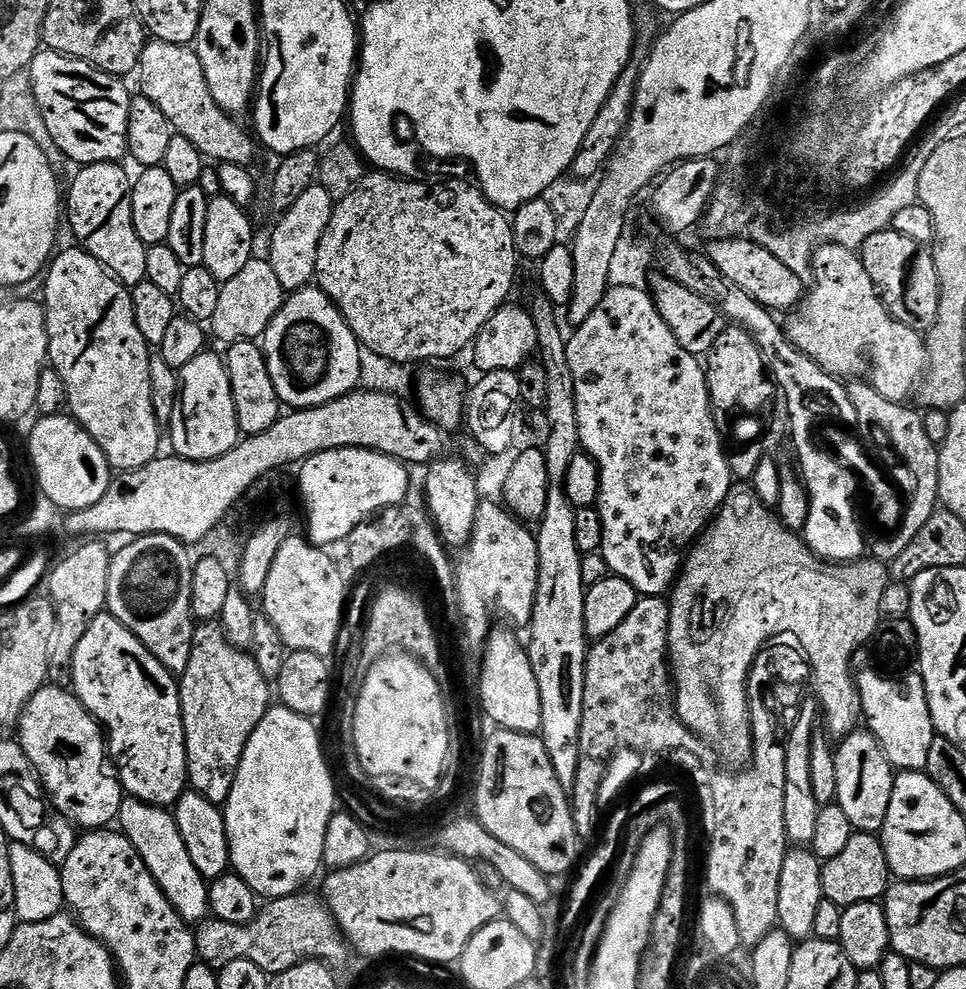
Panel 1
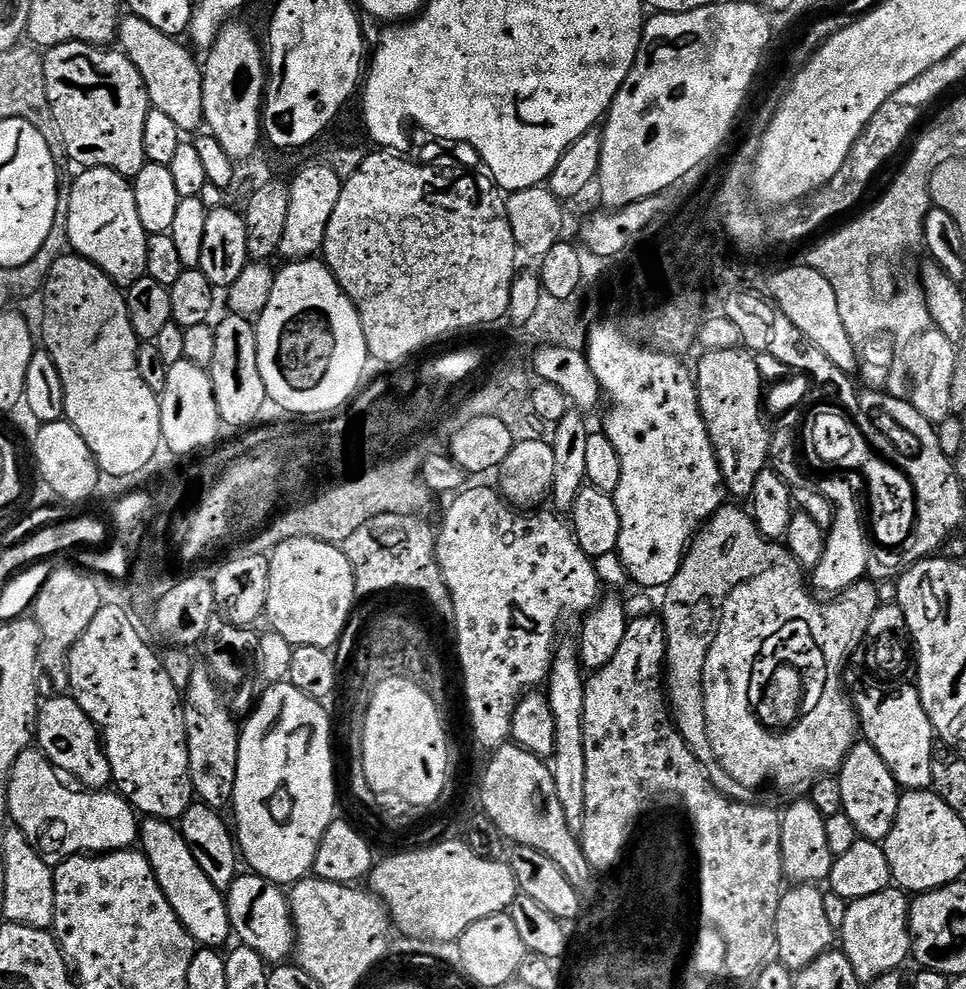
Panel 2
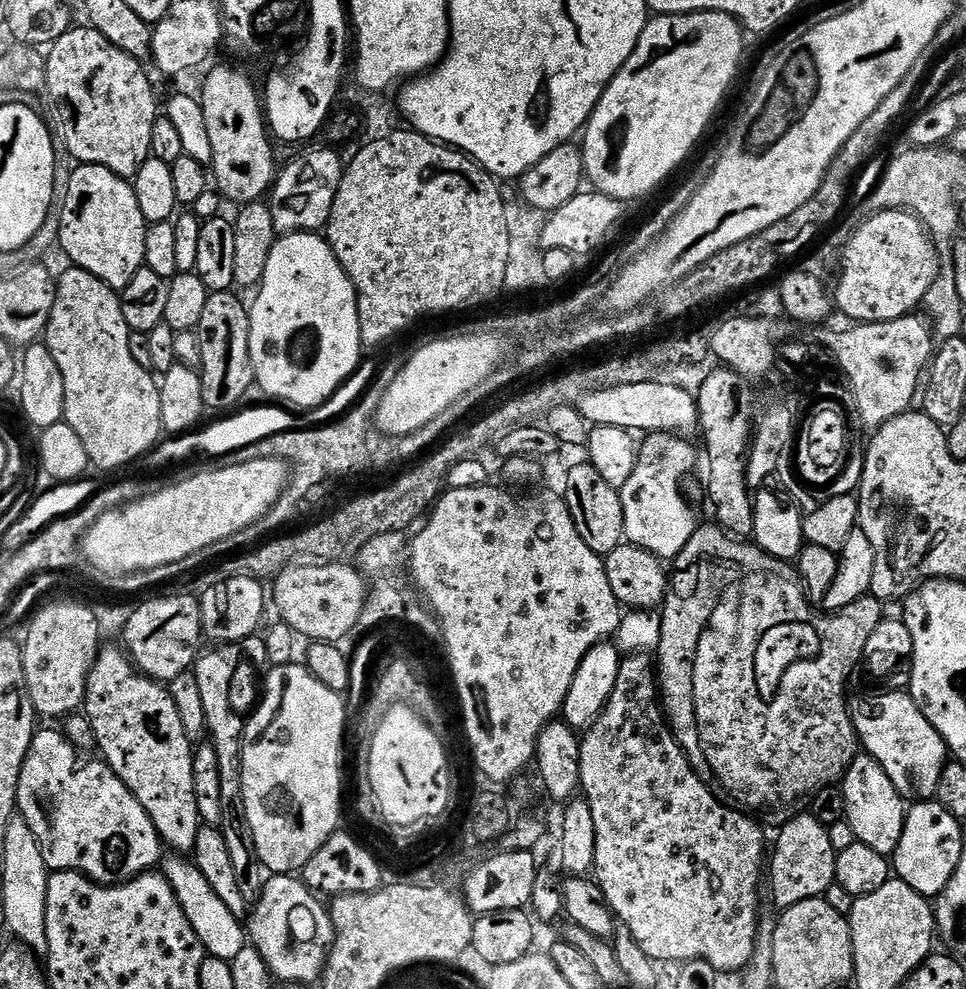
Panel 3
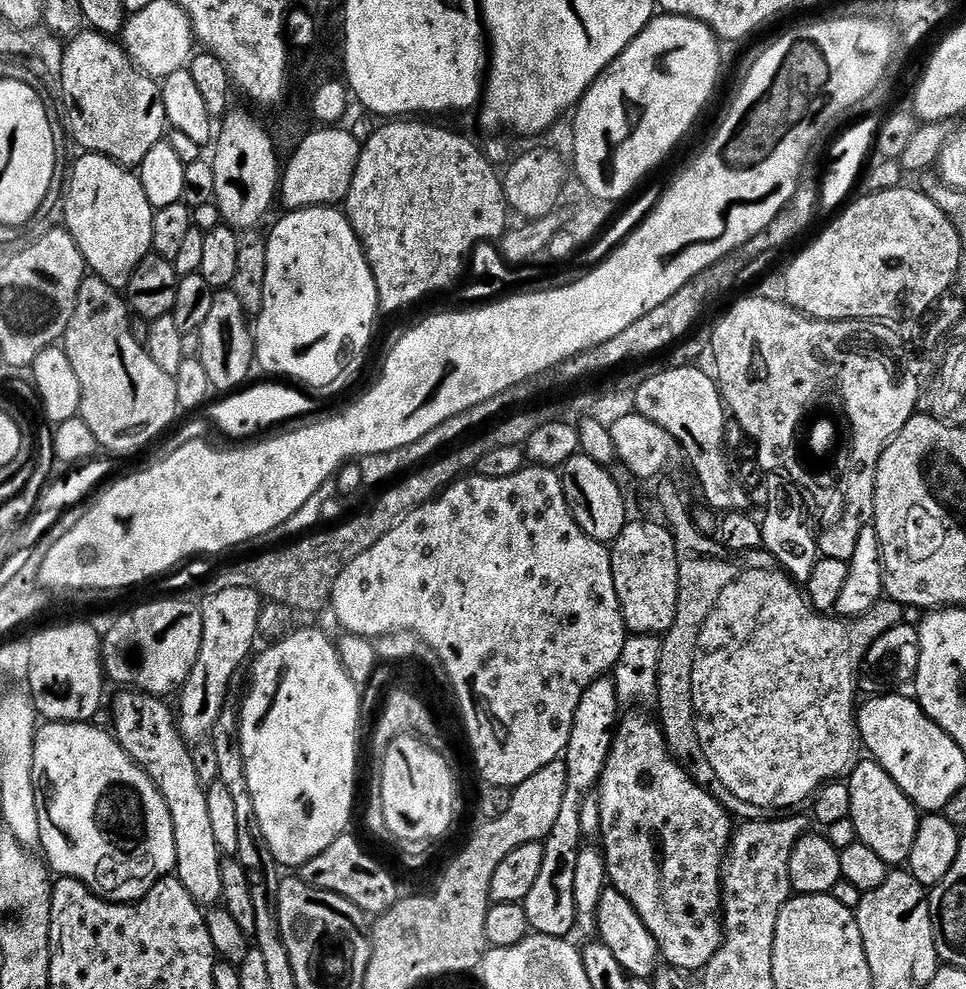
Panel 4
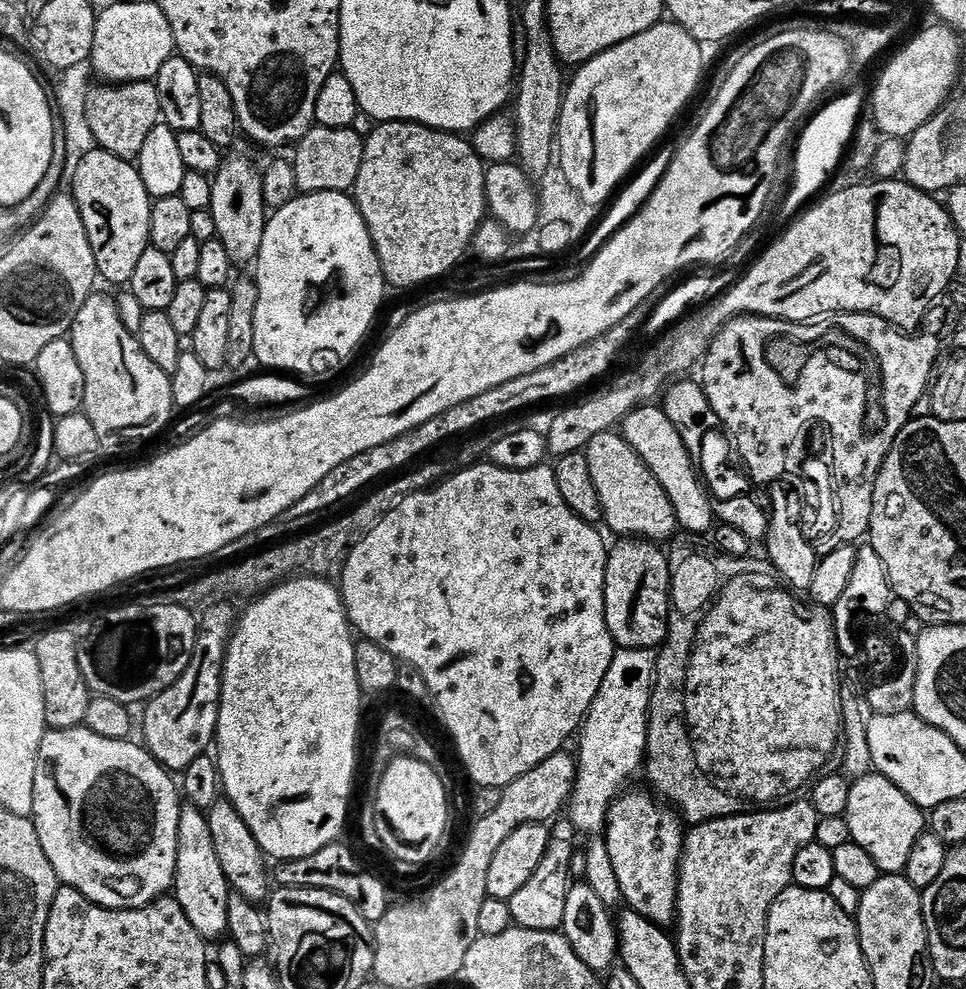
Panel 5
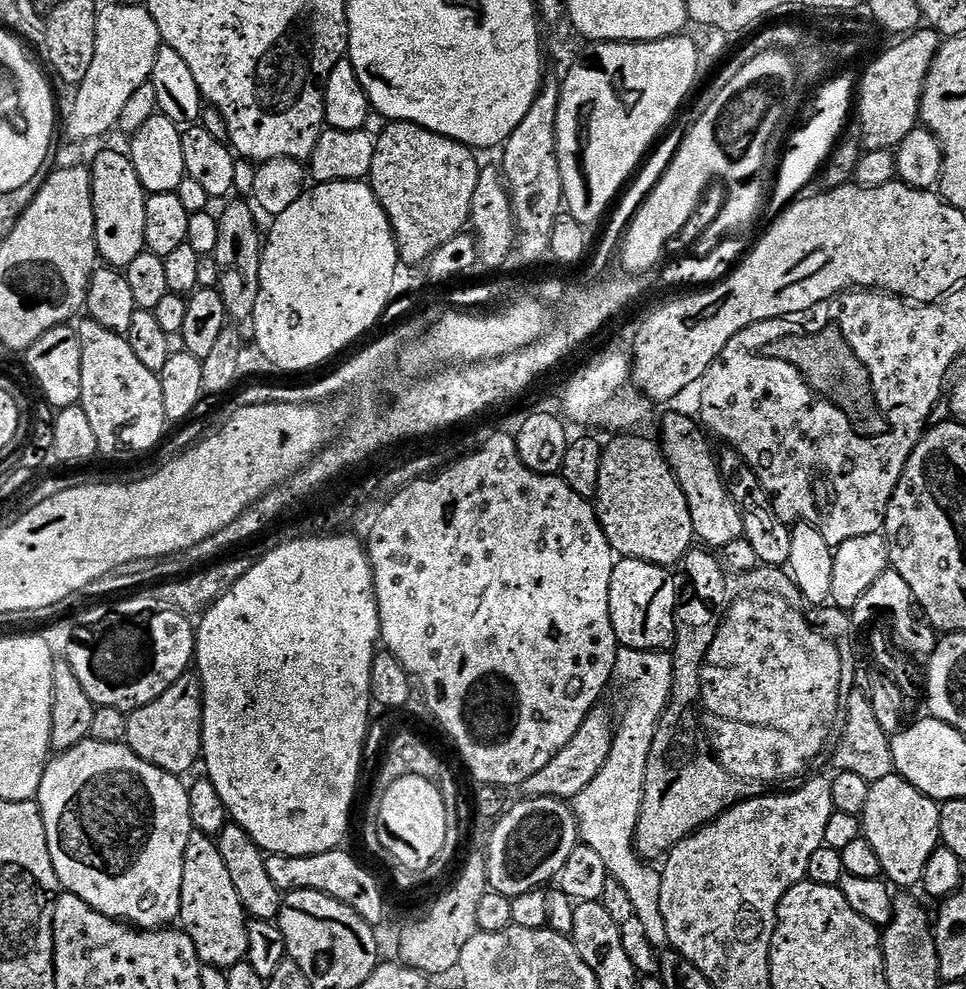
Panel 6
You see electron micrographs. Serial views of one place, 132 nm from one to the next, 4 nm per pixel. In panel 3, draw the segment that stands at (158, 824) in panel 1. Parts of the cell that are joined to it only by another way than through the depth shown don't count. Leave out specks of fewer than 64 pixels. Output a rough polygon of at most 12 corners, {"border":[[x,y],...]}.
{"border":[[172,854],[162,874],[209,957],[246,946],[241,917],[191,859]]}

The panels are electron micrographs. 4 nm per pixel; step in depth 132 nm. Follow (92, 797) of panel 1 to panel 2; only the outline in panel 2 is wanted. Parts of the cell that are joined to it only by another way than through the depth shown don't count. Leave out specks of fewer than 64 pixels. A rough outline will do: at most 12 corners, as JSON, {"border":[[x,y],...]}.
{"border":[[71,695],[39,705],[34,740],[85,789],[112,784],[101,733]]}

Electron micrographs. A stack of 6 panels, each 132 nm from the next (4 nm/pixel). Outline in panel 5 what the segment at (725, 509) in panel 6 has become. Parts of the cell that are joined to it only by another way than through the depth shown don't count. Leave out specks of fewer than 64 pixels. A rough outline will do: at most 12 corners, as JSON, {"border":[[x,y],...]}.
{"border":[[663,407],[633,408],[624,440],[679,527],[714,528],[714,500]]}

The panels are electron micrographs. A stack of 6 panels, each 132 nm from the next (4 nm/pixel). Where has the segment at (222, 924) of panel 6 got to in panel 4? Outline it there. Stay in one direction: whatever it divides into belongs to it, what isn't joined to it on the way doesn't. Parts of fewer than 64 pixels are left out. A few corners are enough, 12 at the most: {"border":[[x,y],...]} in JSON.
{"border":[[124,690],[117,743],[156,784],[172,819],[176,879],[221,899],[222,853],[206,788],[159,696]]}

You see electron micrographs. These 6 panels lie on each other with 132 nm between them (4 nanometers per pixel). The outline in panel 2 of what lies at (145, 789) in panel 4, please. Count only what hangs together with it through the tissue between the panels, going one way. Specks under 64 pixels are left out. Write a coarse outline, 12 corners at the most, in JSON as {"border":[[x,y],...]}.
{"border":[[18,754],[8,815],[49,866],[137,843],[115,790],[79,790]]}

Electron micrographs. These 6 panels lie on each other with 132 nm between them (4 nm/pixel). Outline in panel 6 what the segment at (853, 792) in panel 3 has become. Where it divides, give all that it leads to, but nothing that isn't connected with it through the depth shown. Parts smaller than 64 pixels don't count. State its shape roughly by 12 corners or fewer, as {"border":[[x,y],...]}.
{"border":[[891,774],[870,784],[862,836],[897,889],[923,881],[940,804]]}

